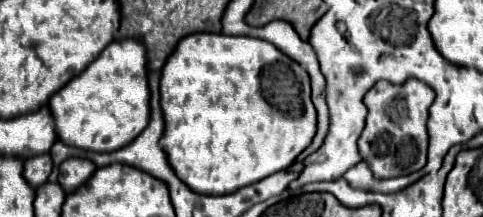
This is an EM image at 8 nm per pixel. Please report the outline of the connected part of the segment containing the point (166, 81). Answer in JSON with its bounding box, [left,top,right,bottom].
[160,32,316,194]

